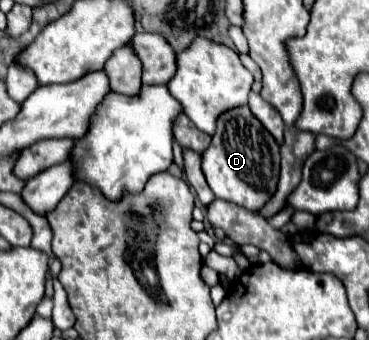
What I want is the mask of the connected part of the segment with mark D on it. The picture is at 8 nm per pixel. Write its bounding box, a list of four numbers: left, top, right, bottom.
[202,106,280,210]

